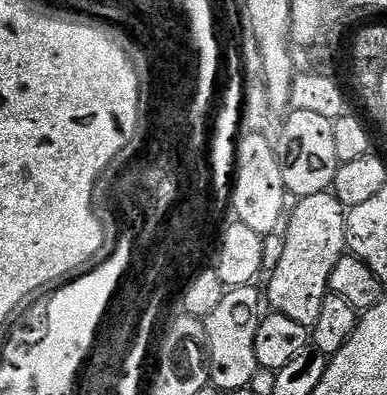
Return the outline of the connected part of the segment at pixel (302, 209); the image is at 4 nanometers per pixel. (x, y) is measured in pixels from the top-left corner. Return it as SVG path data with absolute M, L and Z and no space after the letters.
M326 190L298 199L290 207L285 230L286 226L281 261L269 272L271 279L267 282L267 290L265 286L265 302L274 313L313 328L331 288L329 276L333 276L337 260L341 260L347 250L347 215L339 197Z

